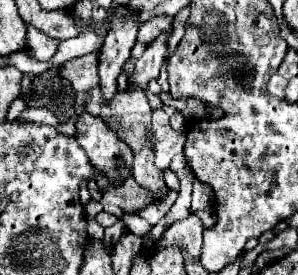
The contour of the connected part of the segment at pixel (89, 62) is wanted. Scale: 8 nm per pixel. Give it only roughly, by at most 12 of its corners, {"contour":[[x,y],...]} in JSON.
{"contour":[[97,54],[70,61],[61,74],[79,100],[97,86]]}

